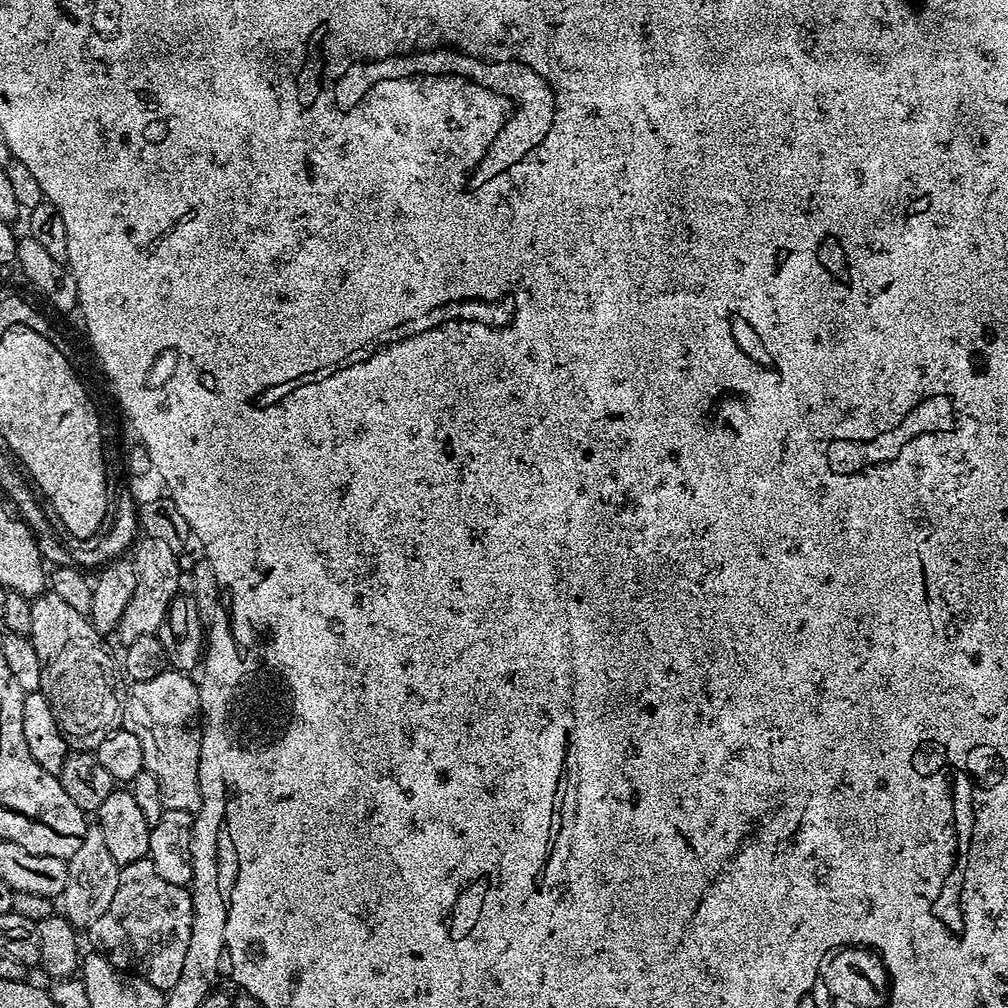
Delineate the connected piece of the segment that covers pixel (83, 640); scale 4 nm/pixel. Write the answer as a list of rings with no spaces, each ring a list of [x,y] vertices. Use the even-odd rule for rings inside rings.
[[[45,590],[32,600],[30,618],[34,621],[32,627],[32,641],[34,650],[42,662],[42,682],[39,692],[44,695],[46,702],[50,702],[50,710],[54,710],[54,718],[64,732],[69,749],[77,752],[91,752],[108,737],[108,733],[117,727],[122,716],[122,688],[116,685],[118,664],[112,661],[108,648],[104,645],[105,637],[96,631],[88,616],[78,614],[58,598],[51,590]]]

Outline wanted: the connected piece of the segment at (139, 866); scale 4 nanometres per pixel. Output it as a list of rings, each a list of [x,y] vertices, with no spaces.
[[[147,858],[123,865],[110,910],[86,930],[91,947],[119,972],[140,976],[165,994],[182,974],[192,937],[192,894],[185,885],[166,882]]]

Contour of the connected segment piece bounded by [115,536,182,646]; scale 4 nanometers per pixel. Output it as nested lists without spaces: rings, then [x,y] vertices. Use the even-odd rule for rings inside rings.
[[[144,536],[135,545],[135,552],[136,585],[134,586],[134,598],[130,598],[126,610],[122,610],[122,618],[115,631],[115,635],[120,636],[121,645],[124,646],[130,642],[135,642],[137,638],[142,638],[142,634],[154,636],[159,633],[162,622],[166,618],[166,610],[172,599],[178,595],[178,574],[182,571],[182,564],[176,561],[178,553],[170,550],[170,546],[165,546],[161,540]]]

